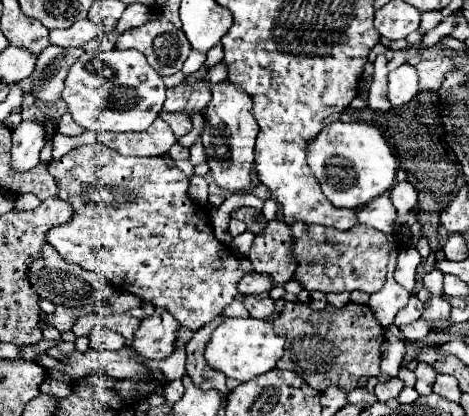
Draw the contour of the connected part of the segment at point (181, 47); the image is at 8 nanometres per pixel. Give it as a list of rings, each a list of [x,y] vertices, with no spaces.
[[[161,16],[145,22],[143,26],[125,30],[117,38],[115,48],[135,48],[143,52],[149,64],[155,66],[161,76],[177,74],[191,52],[185,34],[177,30],[169,20],[161,20]]]

